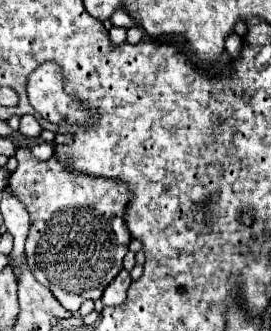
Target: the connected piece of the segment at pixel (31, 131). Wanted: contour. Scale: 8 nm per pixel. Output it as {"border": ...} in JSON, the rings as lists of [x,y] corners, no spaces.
{"border":[[[23,115],[21,117],[21,125],[19,125],[19,133],[23,133],[25,137],[39,137],[41,125],[35,121],[35,117]]]}

